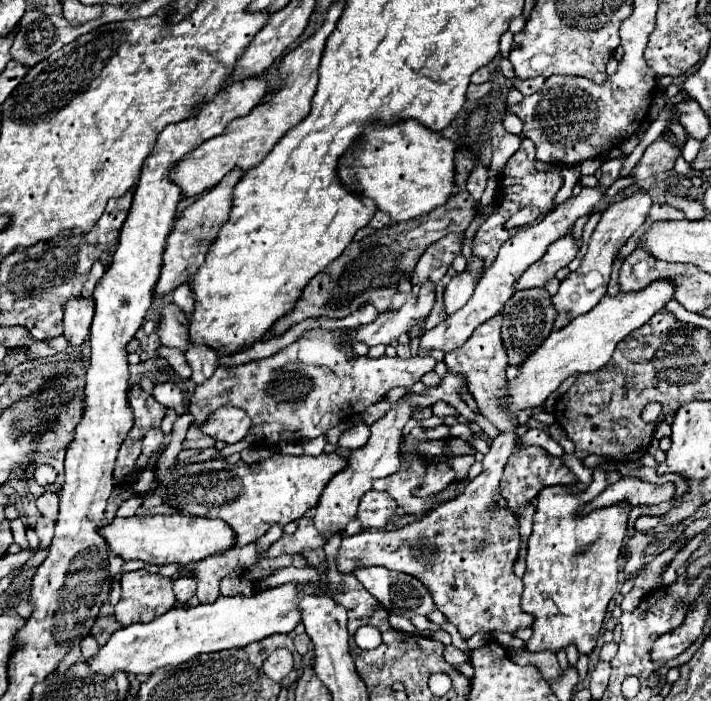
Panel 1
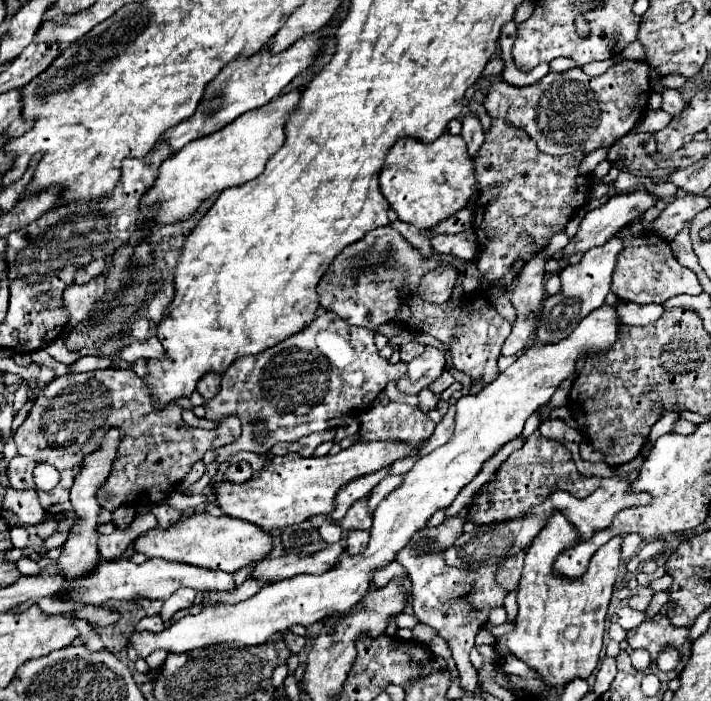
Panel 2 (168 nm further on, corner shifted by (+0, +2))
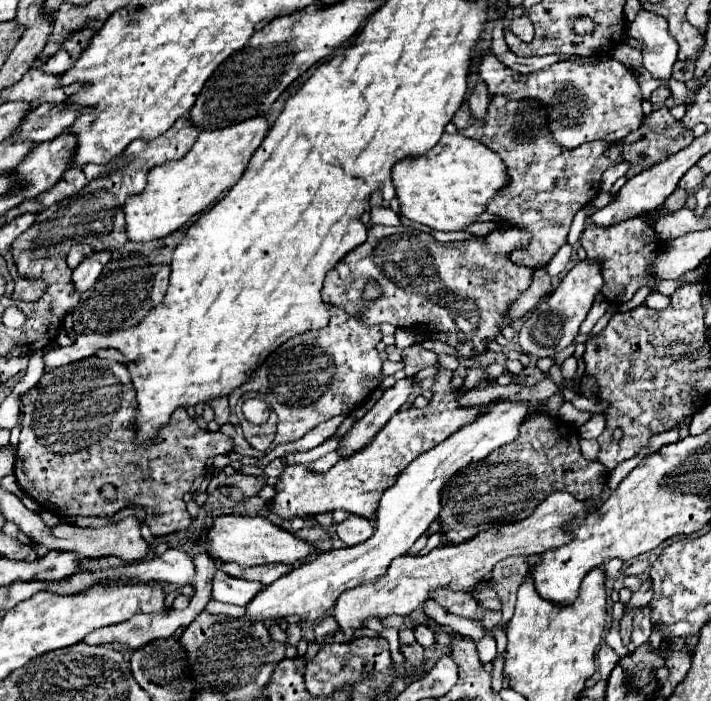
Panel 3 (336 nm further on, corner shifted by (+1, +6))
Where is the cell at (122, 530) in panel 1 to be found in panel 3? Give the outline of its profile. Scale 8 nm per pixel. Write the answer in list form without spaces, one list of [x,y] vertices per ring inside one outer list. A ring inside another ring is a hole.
[[[220,515],[206,529],[206,539],[202,543],[208,555],[220,563],[238,563],[242,567],[264,565],[264,563],[304,563],[306,557],[314,551],[314,547],[292,533],[280,529],[264,517],[236,517],[236,515]]]

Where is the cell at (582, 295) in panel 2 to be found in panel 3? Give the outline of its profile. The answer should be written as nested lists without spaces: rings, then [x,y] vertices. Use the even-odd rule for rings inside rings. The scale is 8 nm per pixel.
[[[598,259],[578,261],[570,271],[566,271],[556,291],[544,301],[540,301],[538,307],[530,313],[530,317],[522,325],[518,333],[518,341],[524,353],[534,357],[552,357],[562,349],[566,349],[578,335],[578,327],[586,319],[596,295],[602,291],[602,285],[604,285],[604,279],[602,279],[602,269]]]

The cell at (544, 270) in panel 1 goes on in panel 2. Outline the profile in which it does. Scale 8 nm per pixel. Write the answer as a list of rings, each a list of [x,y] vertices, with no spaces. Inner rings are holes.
[[[637,187],[637,189],[627,191],[627,193],[615,193],[605,205],[601,205],[601,207],[589,211],[589,213],[583,217],[583,221],[581,221],[581,225],[579,225],[579,231],[577,231],[575,239],[571,239],[569,245],[563,249],[565,255],[585,253],[585,251],[589,251],[591,247],[597,247],[597,245],[607,243],[611,237],[617,235],[617,231],[619,231],[621,227],[629,225],[629,223],[635,219],[635,213],[639,213],[639,217],[643,217],[645,211],[651,209],[657,201],[659,201],[659,197],[653,195],[653,193],[651,193],[649,189],[645,189],[645,187]]]

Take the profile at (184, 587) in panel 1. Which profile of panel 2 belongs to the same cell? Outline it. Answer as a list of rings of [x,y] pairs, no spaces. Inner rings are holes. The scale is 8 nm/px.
[[[187,587],[177,589],[177,591],[163,603],[163,609],[161,609],[161,613],[159,613],[161,619],[167,621],[167,619],[171,619],[177,611],[191,607],[193,601],[195,601],[195,595],[197,595],[197,593],[195,593],[193,589],[187,589]]]

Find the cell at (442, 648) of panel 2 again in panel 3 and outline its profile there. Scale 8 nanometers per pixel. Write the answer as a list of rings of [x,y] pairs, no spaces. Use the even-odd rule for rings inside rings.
[[[418,625],[416,627],[416,641],[422,645],[422,647],[432,647],[436,645],[436,639],[434,639],[434,633],[426,627],[426,625]]]

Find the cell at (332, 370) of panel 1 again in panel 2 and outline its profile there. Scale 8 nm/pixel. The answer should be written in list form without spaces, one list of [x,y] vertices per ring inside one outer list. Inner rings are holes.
[[[323,313],[313,321],[307,329],[303,329],[297,335],[291,335],[289,339],[277,343],[275,347],[253,355],[253,357],[241,357],[235,361],[221,377],[221,391],[219,395],[209,403],[237,403],[237,417],[243,425],[243,435],[237,441],[237,451],[251,451],[257,455],[267,455],[271,447],[279,441],[297,441],[301,437],[307,437],[315,431],[325,431],[329,427],[329,419],[339,419],[345,415],[359,415],[363,413],[371,401],[385,389],[387,383],[397,383],[407,371],[407,363],[399,361],[397,365],[391,365],[387,359],[381,359],[373,341],[373,331],[367,331],[363,327],[353,327],[345,323],[337,313]],[[251,417],[263,417],[263,421],[271,429],[271,437],[265,445],[257,443],[253,439],[253,425]]]

